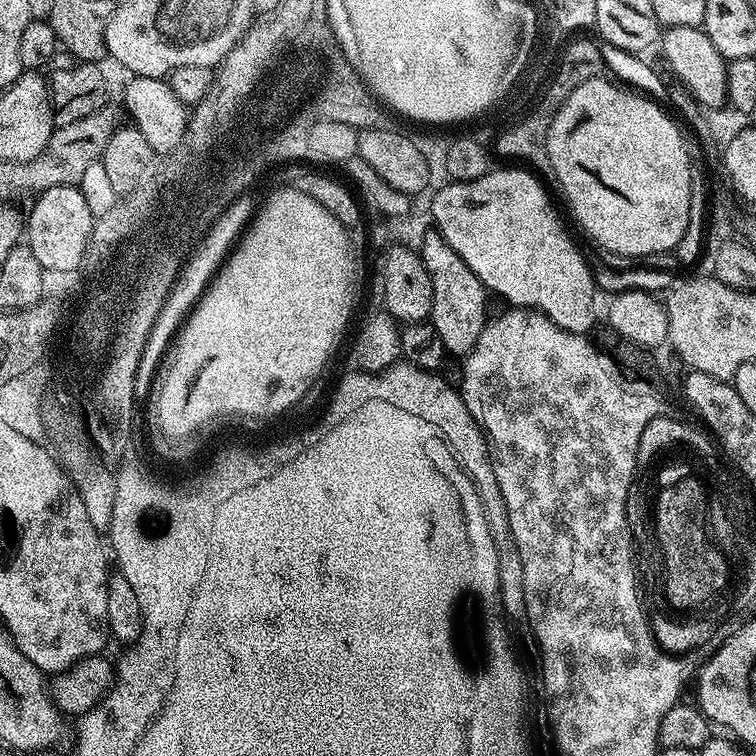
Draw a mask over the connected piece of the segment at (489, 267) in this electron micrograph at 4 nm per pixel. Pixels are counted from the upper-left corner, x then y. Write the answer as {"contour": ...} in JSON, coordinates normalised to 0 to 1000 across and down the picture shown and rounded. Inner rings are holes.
{"contour":[[[657,221],[631,238],[606,238],[579,251],[573,258],[570,278],[575,306],[586,312],[606,341],[611,341],[611,347],[627,357],[647,388],[657,386],[664,396],[673,397],[673,403],[684,407],[714,413],[750,439],[782,440],[783,427],[788,423],[788,376],[783,372],[783,360],[772,339],[751,313],[718,246],[708,238],[710,234],[692,221],[672,221],[677,222]]]}

